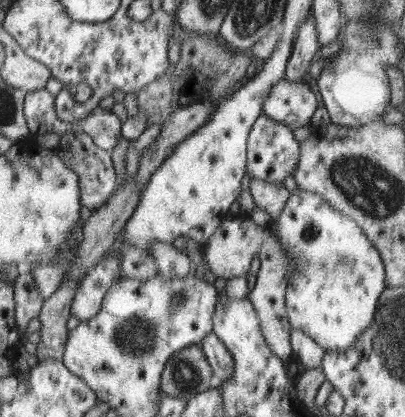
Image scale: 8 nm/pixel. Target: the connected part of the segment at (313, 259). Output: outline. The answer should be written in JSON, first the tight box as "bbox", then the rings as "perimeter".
{"bbox":[273,187,386,352],"perimeter":[[[299,187],[290,192],[286,206],[274,220],[273,226],[278,234],[278,241],[284,245],[290,267],[294,267],[288,294],[285,296],[292,328],[302,330],[318,346],[322,346],[325,352],[346,351],[353,347],[366,328],[373,324],[380,294],[386,288],[385,266],[380,253],[353,217],[335,209],[318,193]]]}

